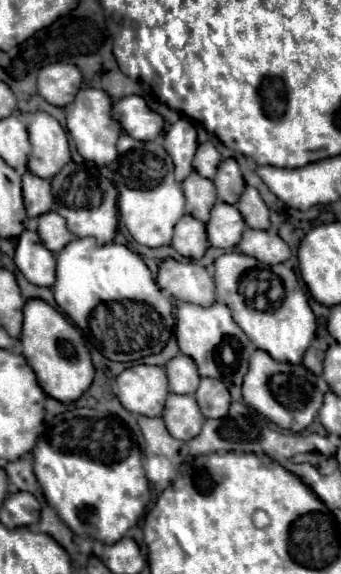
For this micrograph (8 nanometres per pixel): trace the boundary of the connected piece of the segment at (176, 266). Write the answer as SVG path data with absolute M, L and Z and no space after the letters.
M166 259L160 265L158 279L160 289L166 289L176 301L212 305L214 303L214 279L202 265L186 265L176 259Z

